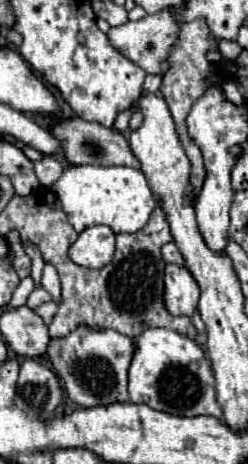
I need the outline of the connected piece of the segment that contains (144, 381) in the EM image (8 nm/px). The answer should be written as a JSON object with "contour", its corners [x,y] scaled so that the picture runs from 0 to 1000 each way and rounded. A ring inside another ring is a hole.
{"contour":[[[589,709],[540,739],[548,761],[516,800],[516,847],[532,869],[589,869],[613,881],[726,899],[855,894],[895,903],[895,881],[863,847],[855,787],[774,731],[685,709]]]}

